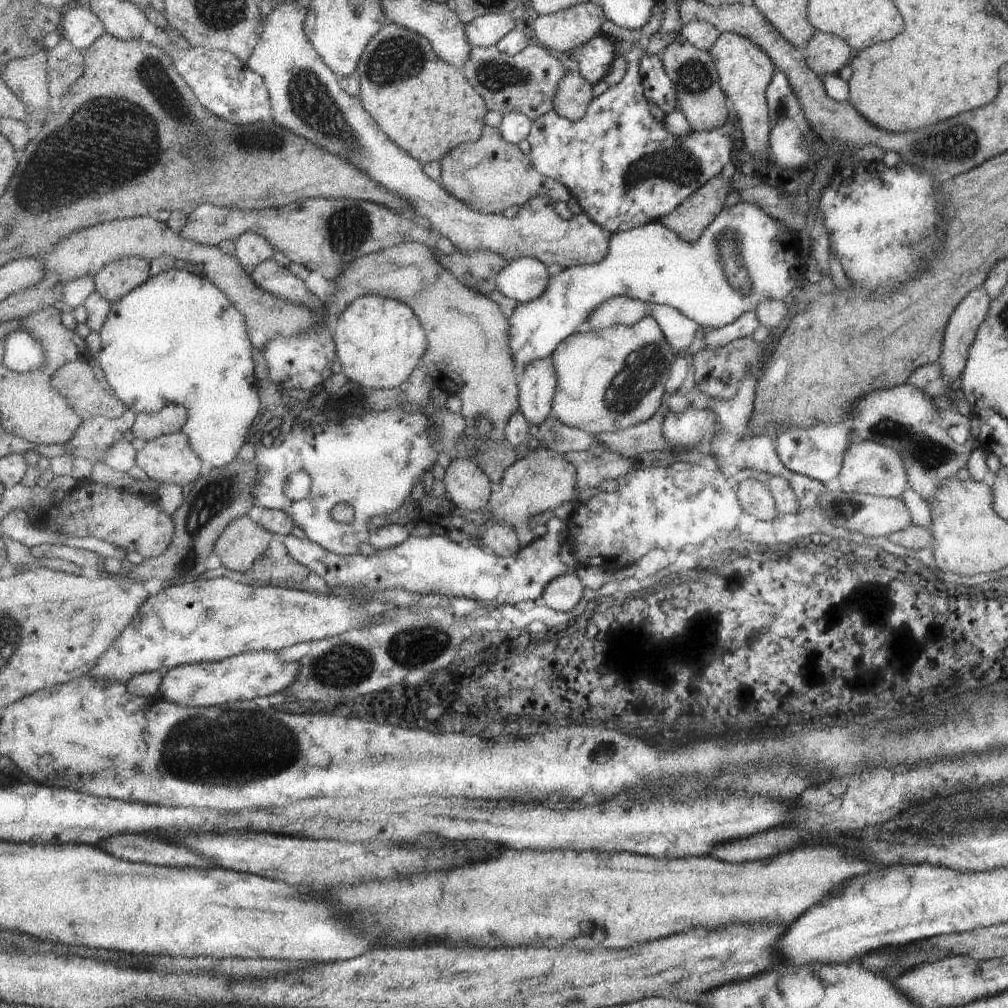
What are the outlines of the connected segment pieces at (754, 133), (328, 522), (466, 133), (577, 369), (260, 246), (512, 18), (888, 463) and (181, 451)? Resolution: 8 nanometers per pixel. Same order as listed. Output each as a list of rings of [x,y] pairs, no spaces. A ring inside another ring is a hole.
[[[720,33],[710,50],[715,65],[719,90],[727,100],[728,109],[735,114],[738,140],[761,158],[767,158],[769,118],[764,92],[774,75],[771,59],[750,39],[733,33]]]
[[[353,398],[354,406],[364,405],[364,410],[353,410],[353,414],[347,414],[349,408],[338,412],[342,413],[341,420],[313,424],[309,428],[303,428],[299,420],[294,420],[296,412],[286,413],[284,418],[284,429],[295,430],[287,442],[283,442],[279,448],[267,448],[261,440],[263,426],[273,418],[273,412],[261,412],[261,420],[257,421],[256,429],[253,429],[255,438],[255,456],[253,461],[257,464],[259,472],[259,484],[255,486],[255,506],[269,508],[285,512],[294,518],[296,526],[305,532],[305,536],[317,544],[321,544],[326,550],[333,551],[341,556],[361,554],[361,544],[367,544],[368,539],[361,533],[360,525],[363,525],[369,518],[384,516],[386,519],[393,519],[395,512],[407,502],[407,498],[413,494],[415,486],[422,481],[428,481],[432,476],[433,466],[440,462],[439,450],[435,450],[429,432],[431,432],[431,419],[425,416],[421,410],[413,410],[411,403],[395,404],[388,410],[371,409],[364,403],[363,398]],[[305,471],[311,478],[311,488],[307,497],[301,501],[292,501],[283,494],[283,486],[289,480],[293,472]],[[337,504],[349,504],[354,511],[354,518],[351,523],[339,523],[333,520],[331,512]]]
[[[390,23],[373,38],[363,54],[359,66],[359,82],[363,92],[363,102],[369,114],[379,127],[402,150],[408,152],[422,165],[441,160],[461,144],[478,142],[481,139],[486,117],[490,112],[487,102],[475,87],[469,83],[463,69],[450,66],[439,58],[432,43],[422,35],[416,34],[399,24]]]
[[[647,316],[633,326],[619,325],[600,331],[584,329],[572,334],[553,353],[552,358],[559,378],[552,414],[571,427],[595,435],[627,430],[651,420],[663,404],[677,353],[667,342],[655,318]]]
[[[246,233],[236,241],[236,258],[249,276],[266,261],[272,261],[275,250],[265,238],[256,233]]]
[[[513,13],[489,14],[467,25],[466,34],[473,46],[488,48],[497,45],[517,27],[517,15]]]
[[[852,440],[843,452],[835,481],[835,488],[843,493],[867,494],[875,497],[900,498],[901,493],[908,488],[905,476],[905,462],[901,456],[879,444],[869,440]]]
[[[183,431],[150,439],[147,441],[147,446],[137,453],[137,465],[145,470],[151,479],[160,483],[179,485],[186,489],[198,479],[202,461],[201,456],[193,450],[189,436]]]

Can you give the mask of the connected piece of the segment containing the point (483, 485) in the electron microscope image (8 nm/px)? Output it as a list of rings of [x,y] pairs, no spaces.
[[[459,456],[446,469],[443,480],[447,499],[463,509],[485,509],[494,493],[489,476],[477,466],[472,457]]]

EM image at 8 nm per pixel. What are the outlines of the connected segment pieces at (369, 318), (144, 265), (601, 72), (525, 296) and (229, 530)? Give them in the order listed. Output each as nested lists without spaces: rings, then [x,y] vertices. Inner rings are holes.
[[[362,295],[339,315],[335,321],[334,342],[336,354],[342,365],[342,372],[349,382],[365,388],[399,388],[409,380],[411,372],[418,365],[423,365],[425,354],[429,352],[428,335],[425,334],[424,323],[416,311],[404,302],[380,295]]]
[[[138,257],[125,258],[105,266],[94,278],[96,291],[113,304],[152,277],[151,262]]]
[[[599,34],[572,54],[576,69],[586,82],[596,85],[610,74],[615,53],[615,41],[605,34]]]
[[[520,257],[509,262],[496,279],[499,291],[518,303],[528,303],[541,298],[546,292],[547,266],[532,257]]]
[[[244,516],[231,522],[219,537],[214,548],[223,566],[228,569],[247,572],[259,557],[267,554],[273,533]]]

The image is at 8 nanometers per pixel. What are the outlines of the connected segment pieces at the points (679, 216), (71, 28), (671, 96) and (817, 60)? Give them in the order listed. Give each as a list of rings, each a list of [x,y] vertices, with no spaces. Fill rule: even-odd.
[[[721,175],[719,178],[711,177],[683,205],[660,218],[659,222],[680,235],[685,242],[697,242],[697,238],[724,207],[723,202],[728,193],[728,178],[721,178]]]
[[[77,6],[64,16],[60,32],[81,50],[94,46],[105,34],[104,23],[99,16],[87,6]]]
[[[645,51],[640,72],[643,75],[645,98],[649,102],[655,104],[665,117],[680,110],[677,86],[665,72],[660,54],[653,55]]]
[[[816,31],[801,53],[808,68],[820,77],[821,74],[836,74],[841,66],[845,66],[850,62],[854,51],[841,38],[837,38],[833,34]]]

